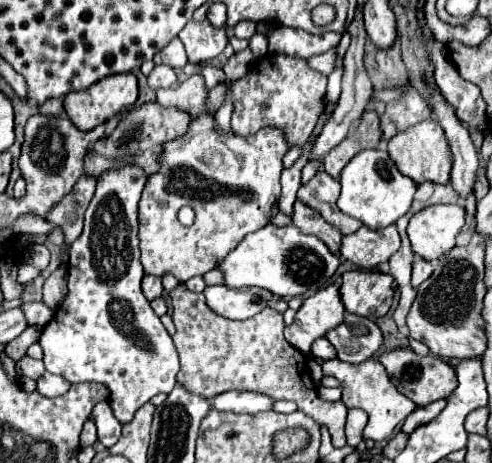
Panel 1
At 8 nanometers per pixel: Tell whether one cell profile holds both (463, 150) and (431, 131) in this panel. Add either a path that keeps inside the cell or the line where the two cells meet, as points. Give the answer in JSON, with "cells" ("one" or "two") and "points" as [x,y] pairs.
{"cells":"two","points":[[434,120],[443,128],[447,141],[449,141],[451,146],[453,166],[450,183]]}

